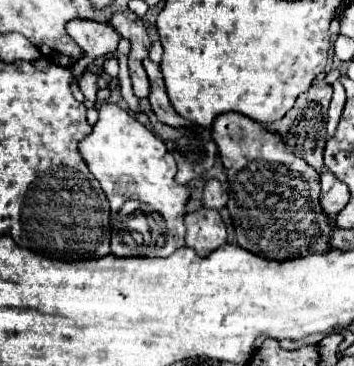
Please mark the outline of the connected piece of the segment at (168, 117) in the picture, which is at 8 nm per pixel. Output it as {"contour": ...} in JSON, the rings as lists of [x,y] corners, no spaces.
{"contour":[[[149,58],[143,60],[143,66],[147,70],[147,76],[149,76],[149,82],[151,82],[151,108],[153,112],[157,114],[157,118],[169,126],[187,126],[191,122],[187,122],[183,116],[179,116],[175,112],[175,108],[171,106],[169,98],[167,98],[167,92],[165,92],[165,84],[163,84],[163,76],[159,72],[159,66],[153,64]]]}

